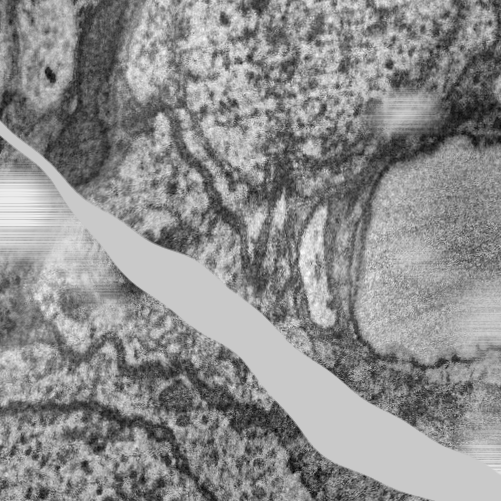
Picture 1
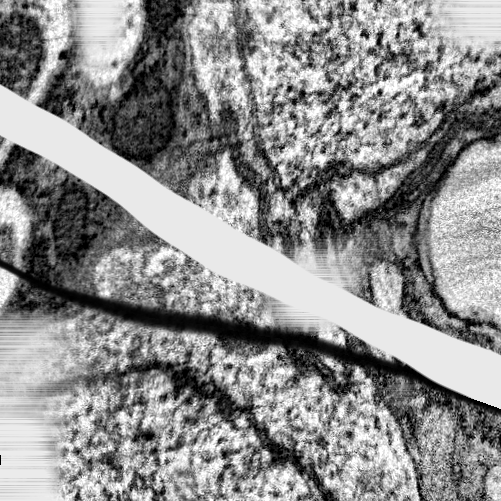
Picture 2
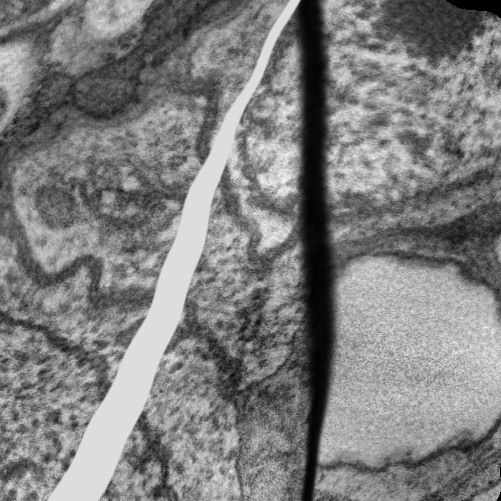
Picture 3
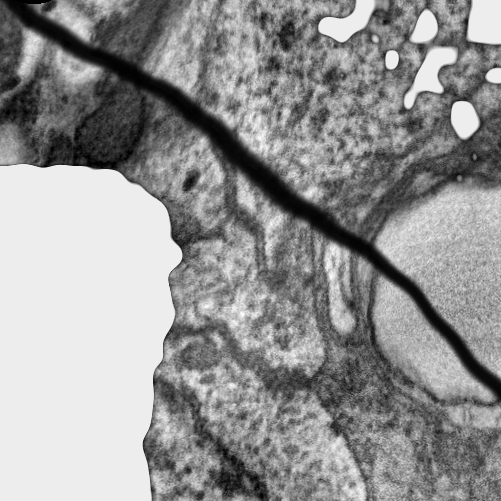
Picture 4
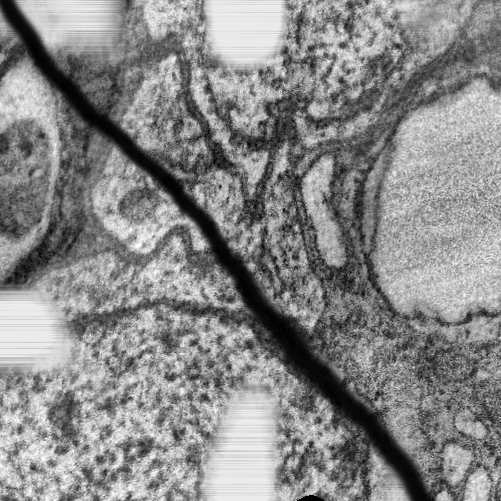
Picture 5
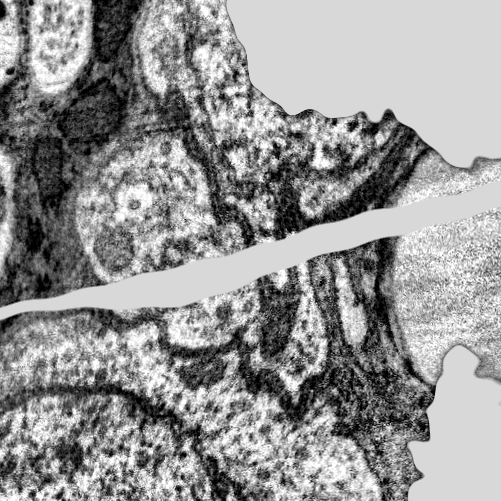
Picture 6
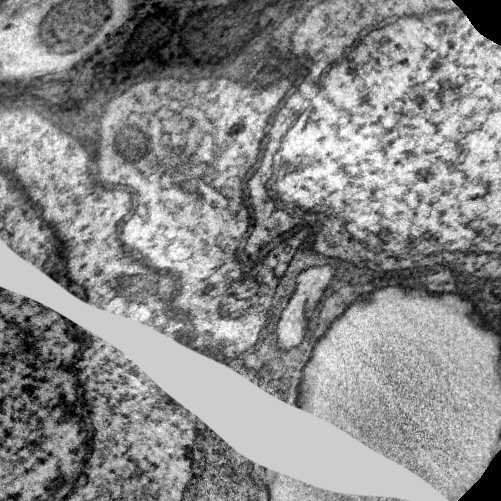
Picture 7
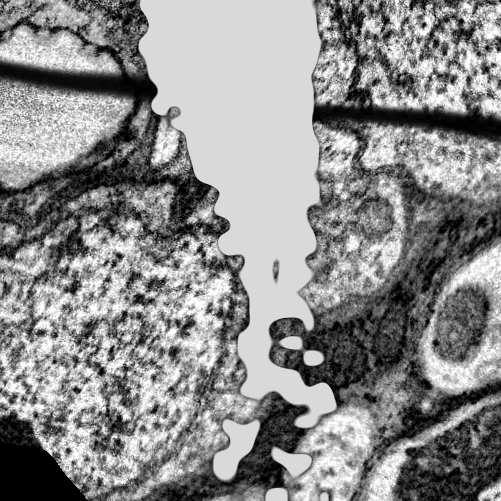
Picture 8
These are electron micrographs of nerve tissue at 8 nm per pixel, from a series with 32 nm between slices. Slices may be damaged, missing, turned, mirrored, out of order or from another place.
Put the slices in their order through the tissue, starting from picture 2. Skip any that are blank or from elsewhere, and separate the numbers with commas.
2, 6, 8, 7, 4, 1, 5, 3

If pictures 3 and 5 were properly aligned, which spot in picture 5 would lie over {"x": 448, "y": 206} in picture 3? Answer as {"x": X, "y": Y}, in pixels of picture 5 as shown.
{"x": 440, "y": 22}

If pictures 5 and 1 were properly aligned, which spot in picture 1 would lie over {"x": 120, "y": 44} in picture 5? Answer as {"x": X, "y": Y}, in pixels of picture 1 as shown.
{"x": 107, "y": 101}

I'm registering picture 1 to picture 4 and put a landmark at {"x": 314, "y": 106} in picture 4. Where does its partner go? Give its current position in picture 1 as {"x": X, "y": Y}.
{"x": 302, "y": 64}

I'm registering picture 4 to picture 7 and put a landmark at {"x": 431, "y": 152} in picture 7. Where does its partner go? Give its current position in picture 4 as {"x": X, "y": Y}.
{"x": 309, "y": 96}

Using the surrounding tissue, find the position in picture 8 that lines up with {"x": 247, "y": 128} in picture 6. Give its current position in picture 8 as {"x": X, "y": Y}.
{"x": 196, "y": 274}

